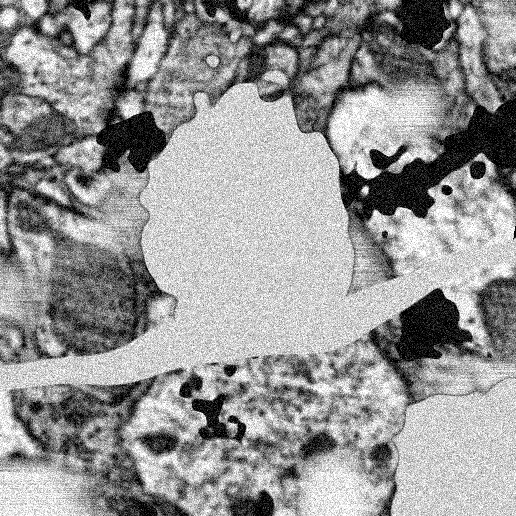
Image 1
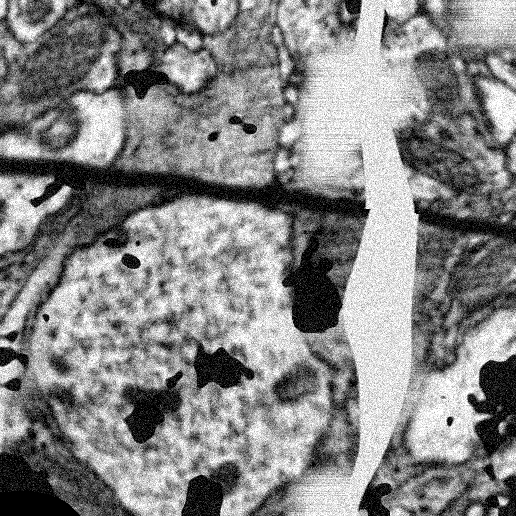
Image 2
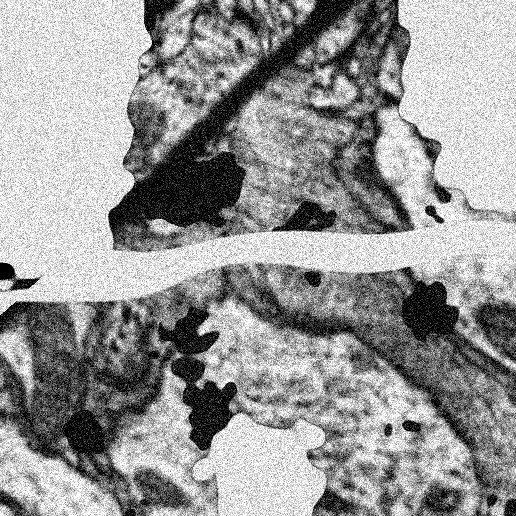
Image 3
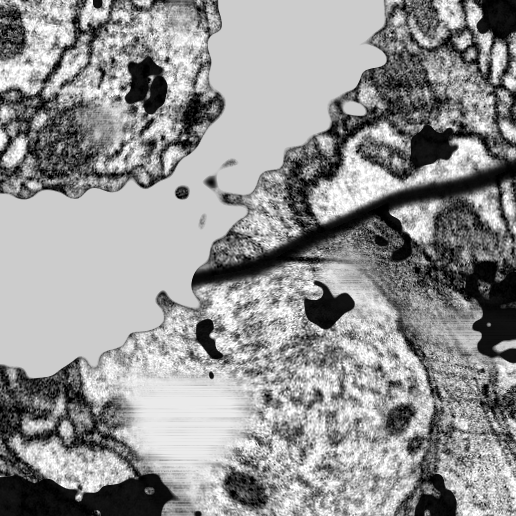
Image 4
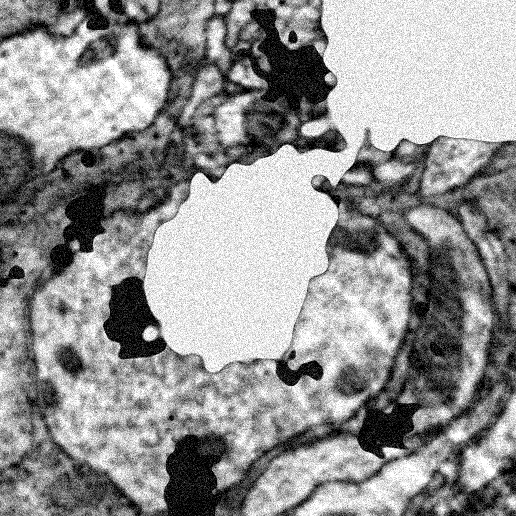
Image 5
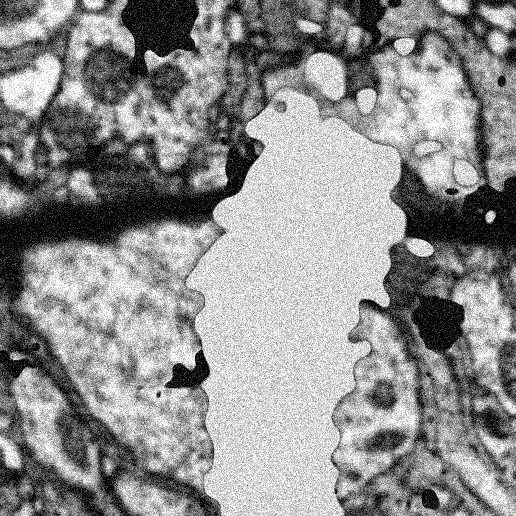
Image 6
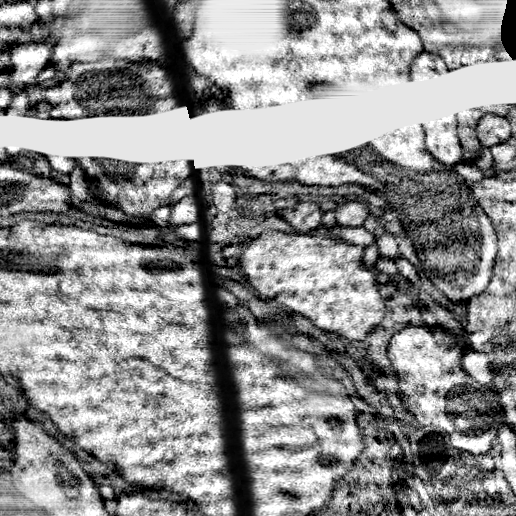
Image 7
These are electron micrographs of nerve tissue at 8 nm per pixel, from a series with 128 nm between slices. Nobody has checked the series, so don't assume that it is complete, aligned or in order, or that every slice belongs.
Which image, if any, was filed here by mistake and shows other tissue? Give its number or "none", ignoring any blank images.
none

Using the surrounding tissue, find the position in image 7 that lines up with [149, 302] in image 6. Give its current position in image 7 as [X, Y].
[146, 331]

